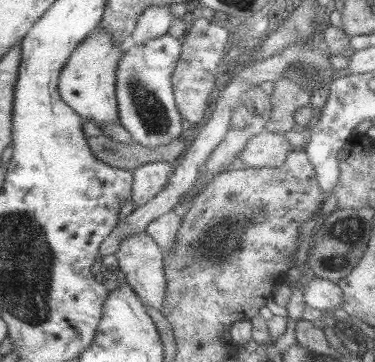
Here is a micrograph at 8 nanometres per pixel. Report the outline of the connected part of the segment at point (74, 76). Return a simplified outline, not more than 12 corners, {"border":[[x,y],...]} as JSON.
{"border":[[106,29],[63,70],[63,100],[102,127],[120,121],[127,50]]}

